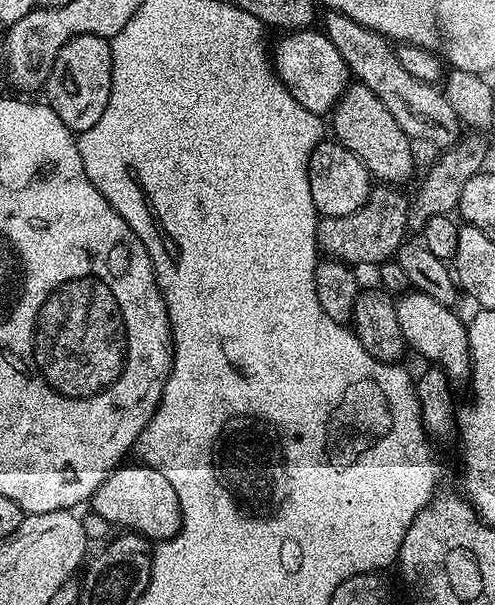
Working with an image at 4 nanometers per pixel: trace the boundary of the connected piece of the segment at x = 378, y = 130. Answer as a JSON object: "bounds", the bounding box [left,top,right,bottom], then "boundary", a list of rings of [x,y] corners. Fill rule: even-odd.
{"bounds":[329,82,415,185],"boundary":[[[352,82],[348,86],[343,98],[335,104],[334,111],[329,115],[329,127],[335,130],[334,138],[349,153],[356,155],[367,166],[367,171],[380,184],[403,185],[403,182],[415,171],[415,155],[411,152],[412,140],[393,121],[389,109],[377,101],[377,93],[363,83]],[[331,119],[331,123],[330,123]]]}

